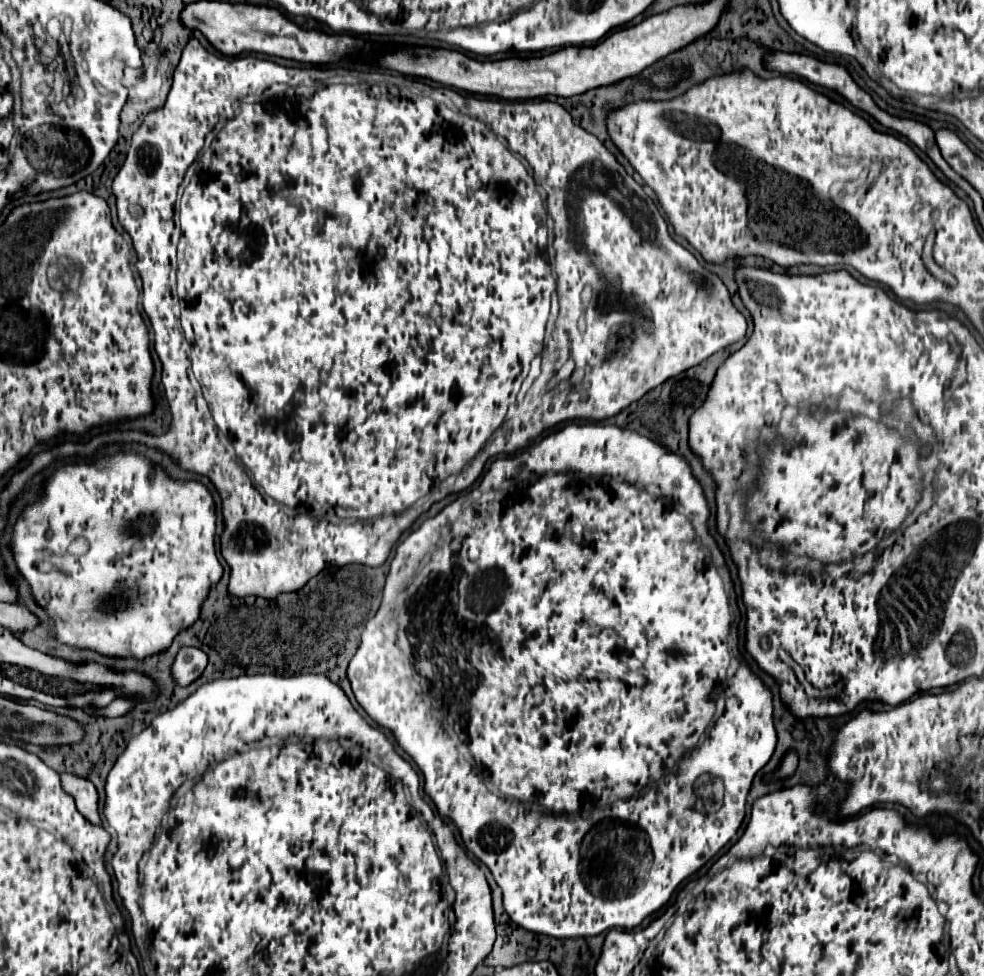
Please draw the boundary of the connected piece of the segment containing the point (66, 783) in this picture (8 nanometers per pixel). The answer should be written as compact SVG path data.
M61 774L61 780L63 780L63 788L67 788L67 792L75 798L77 810L79 810L91 824L101 826L97 788L95 788L89 780L83 780L83 778L71 776L71 774Z

